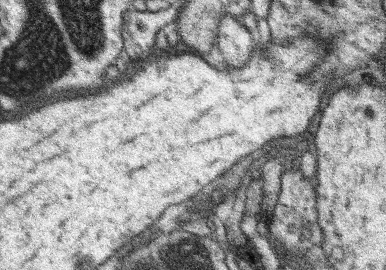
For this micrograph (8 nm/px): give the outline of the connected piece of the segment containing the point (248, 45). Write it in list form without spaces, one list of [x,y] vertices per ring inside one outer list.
[[[225,16],[220,26],[219,50],[228,64],[246,66],[254,54],[254,38],[239,18]]]

